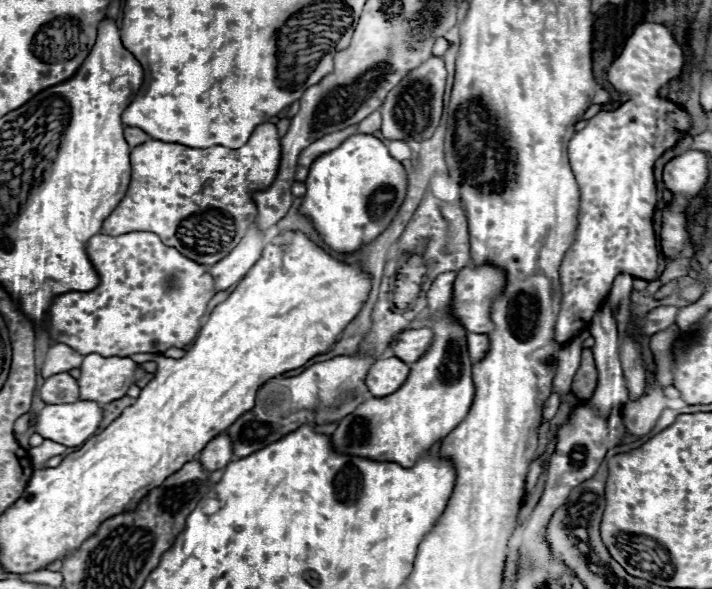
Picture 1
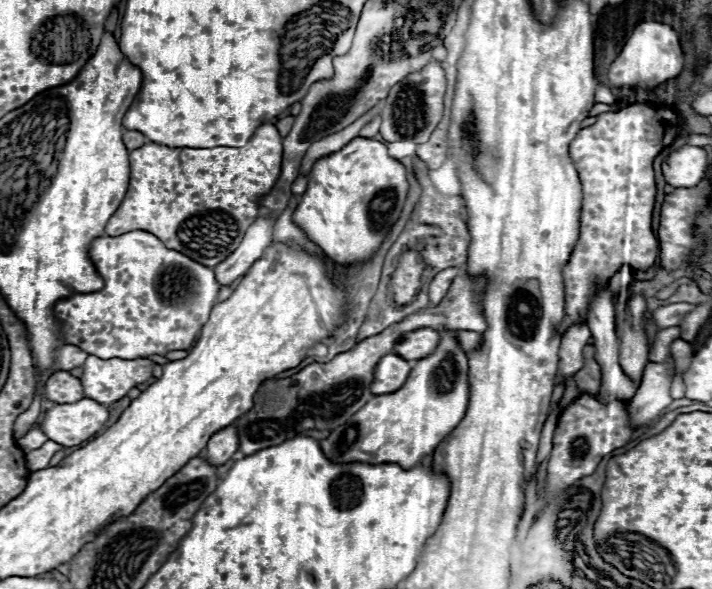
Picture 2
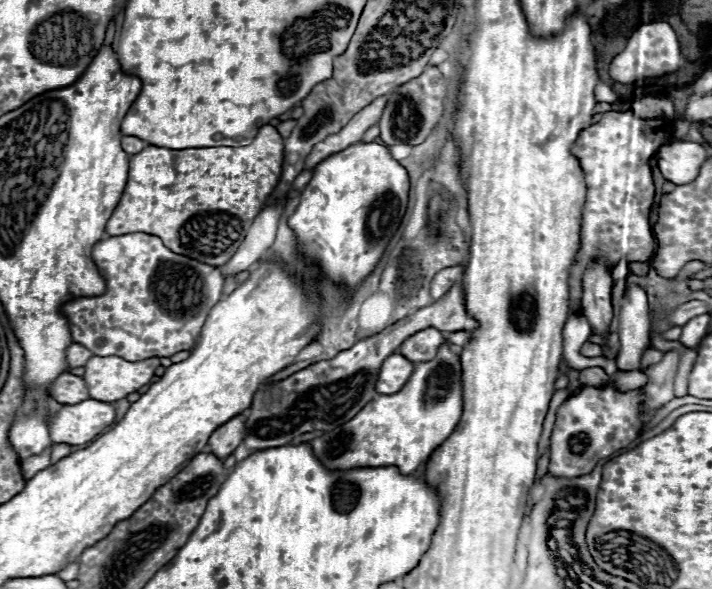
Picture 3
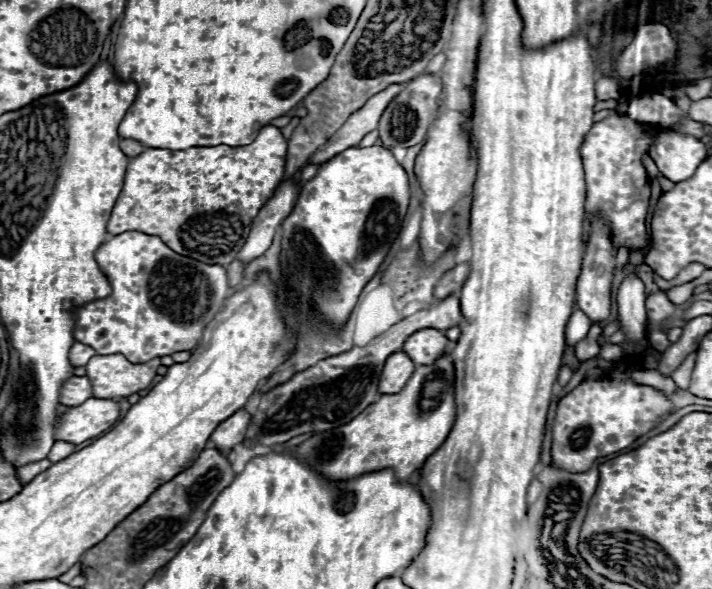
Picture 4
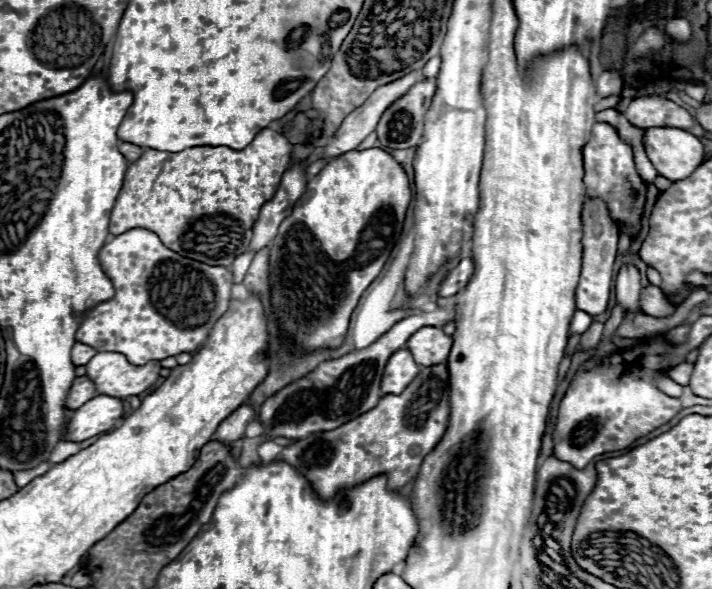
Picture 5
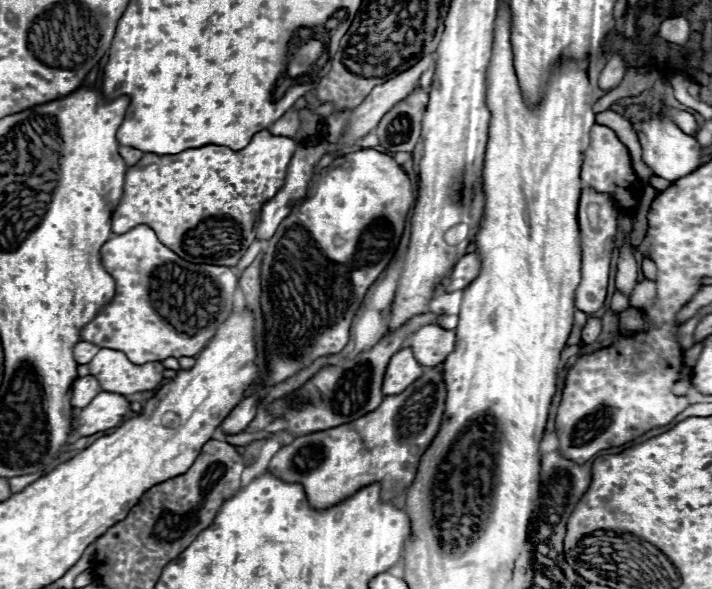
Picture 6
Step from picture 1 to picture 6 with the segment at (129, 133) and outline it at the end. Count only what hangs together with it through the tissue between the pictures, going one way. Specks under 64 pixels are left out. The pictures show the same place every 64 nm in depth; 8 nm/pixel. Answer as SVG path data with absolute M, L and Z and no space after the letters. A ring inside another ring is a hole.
M120 146L120 156L124 158L124 162L128 164L128 166L134 166L142 156L144 156L144 152L140 152L140 150L136 150L136 148L128 148L128 146Z

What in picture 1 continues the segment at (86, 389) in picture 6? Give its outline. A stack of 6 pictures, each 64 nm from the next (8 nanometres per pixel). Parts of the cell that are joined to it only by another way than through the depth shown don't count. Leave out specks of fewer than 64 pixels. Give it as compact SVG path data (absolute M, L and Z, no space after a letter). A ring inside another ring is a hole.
M68 372L54 374L48 380L44 380L44 386L40 388L40 398L48 404L66 404L66 402L78 402L80 390L76 378L72 378Z

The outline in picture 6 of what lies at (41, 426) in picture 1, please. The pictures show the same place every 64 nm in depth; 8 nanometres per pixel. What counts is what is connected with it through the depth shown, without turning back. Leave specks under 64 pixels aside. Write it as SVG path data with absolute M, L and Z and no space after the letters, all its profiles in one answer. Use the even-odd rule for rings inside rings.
M100 392L86 408L78 414L76 430L80 436L90 436L108 428L118 426L130 412L130 402L122 394Z

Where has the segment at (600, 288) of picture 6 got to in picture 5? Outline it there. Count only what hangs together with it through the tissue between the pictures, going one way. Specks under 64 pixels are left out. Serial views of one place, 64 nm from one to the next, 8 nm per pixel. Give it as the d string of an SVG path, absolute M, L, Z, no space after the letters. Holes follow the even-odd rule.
M586 198L582 206L582 276L576 288L576 308L584 310L592 316L602 314L608 306L608 294L610 294L610 282L612 282L612 264L616 258L616 246L618 246L618 226L614 218L610 218L610 212L606 204L600 198Z

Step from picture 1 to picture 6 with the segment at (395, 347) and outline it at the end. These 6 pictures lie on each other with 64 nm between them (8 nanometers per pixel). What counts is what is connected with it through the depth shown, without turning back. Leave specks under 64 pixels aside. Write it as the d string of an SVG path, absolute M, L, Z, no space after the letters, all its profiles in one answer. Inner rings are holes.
M428 324L412 334L412 350L422 366L438 366L456 346L454 330Z

